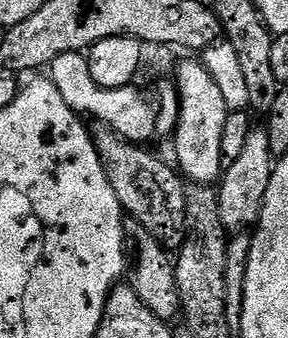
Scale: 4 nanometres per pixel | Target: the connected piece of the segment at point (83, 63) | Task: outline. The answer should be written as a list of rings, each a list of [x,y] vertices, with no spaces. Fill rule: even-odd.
[[[83,52],[60,54],[50,64],[48,73],[63,101],[70,105],[72,111],[87,118],[96,118],[97,122],[132,142],[146,143],[153,137],[156,131],[156,111],[149,101],[135,86],[114,90],[100,87],[94,77],[90,77],[88,58]]]

